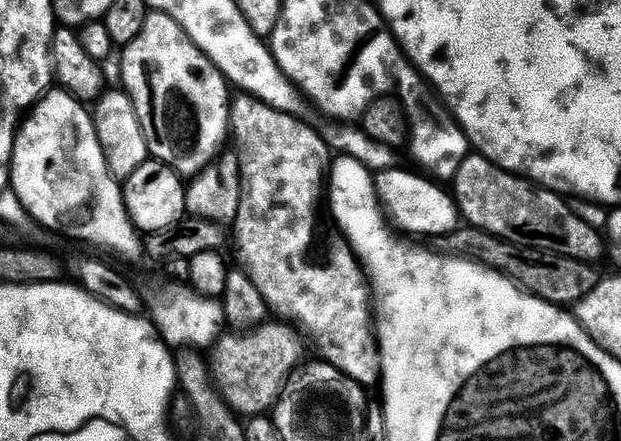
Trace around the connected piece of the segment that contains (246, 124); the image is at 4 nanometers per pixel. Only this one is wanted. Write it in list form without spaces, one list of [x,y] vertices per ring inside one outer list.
[[[238,94],[233,97],[230,132],[232,148],[238,153],[240,162],[242,197],[240,210],[232,221],[232,238],[238,242],[241,267],[252,278],[256,290],[260,290],[267,309],[316,336],[326,355],[323,357],[333,368],[352,378],[362,388],[377,389],[382,383],[382,352],[378,349],[376,308],[372,303],[372,287],[367,273],[361,263],[356,266],[348,263],[348,260],[355,258],[350,250],[344,262],[337,258],[339,272],[318,272],[318,267],[311,267],[307,260],[310,236],[320,229],[318,211],[324,208],[324,185],[328,173],[322,169],[322,148],[327,141],[316,129],[309,128],[304,121],[297,119],[300,119],[297,115],[270,108],[254,96]]]

